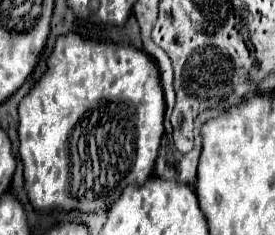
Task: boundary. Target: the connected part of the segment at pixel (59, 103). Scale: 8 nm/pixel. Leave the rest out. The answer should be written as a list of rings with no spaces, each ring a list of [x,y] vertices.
[[[77,33],[57,37],[47,59],[47,71],[19,103],[19,157],[33,207],[39,211],[69,209],[91,213],[107,209],[127,185],[143,185],[151,177],[159,153],[163,113],[161,75],[145,51],[131,43],[83,39]]]

